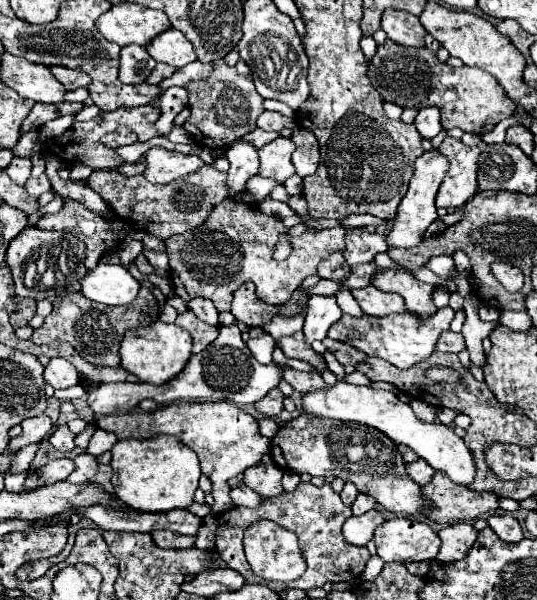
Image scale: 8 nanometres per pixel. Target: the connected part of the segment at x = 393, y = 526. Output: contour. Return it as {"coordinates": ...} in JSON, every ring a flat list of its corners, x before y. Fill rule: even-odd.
{"coordinates":[[409,518,385,520,373,536,383,562,423,562,439,552,439,536,427,522]]}

